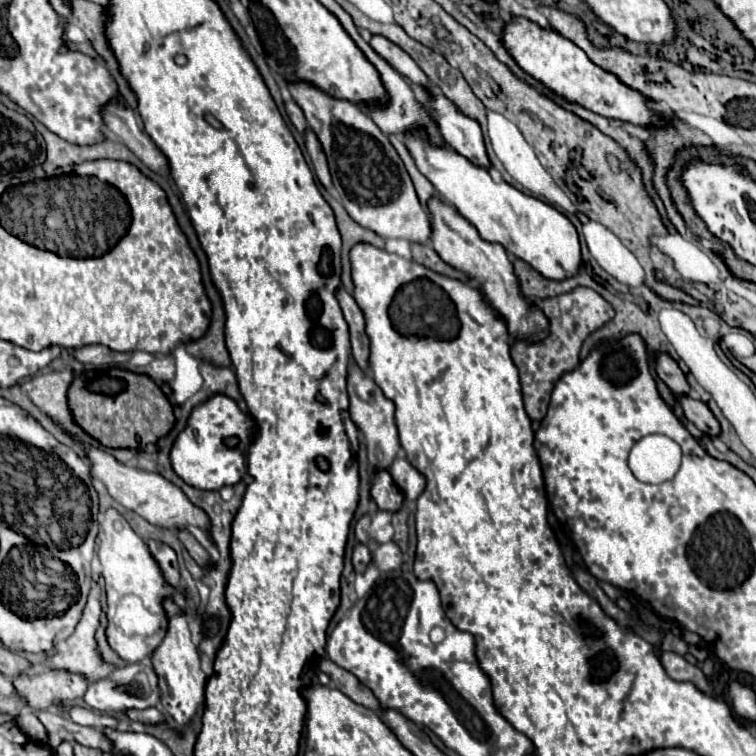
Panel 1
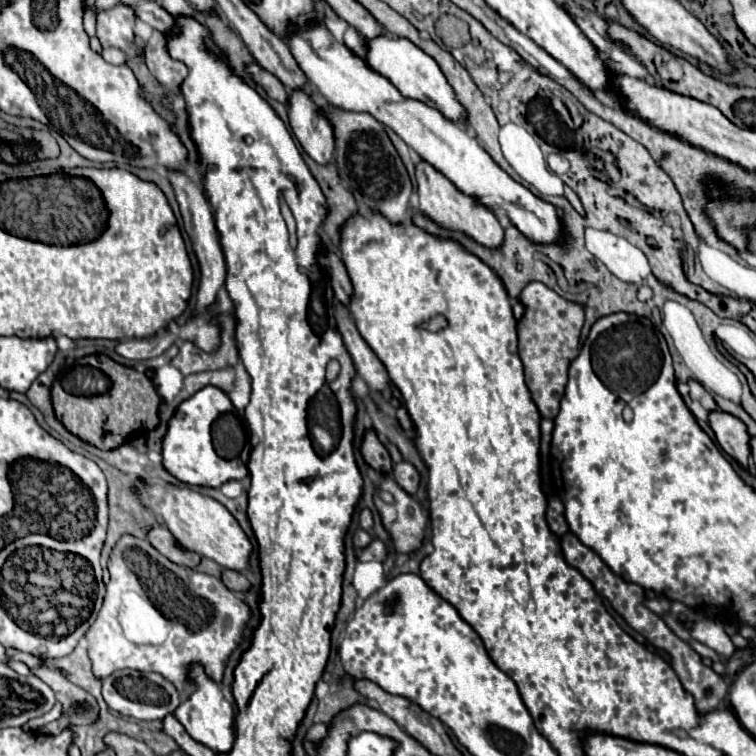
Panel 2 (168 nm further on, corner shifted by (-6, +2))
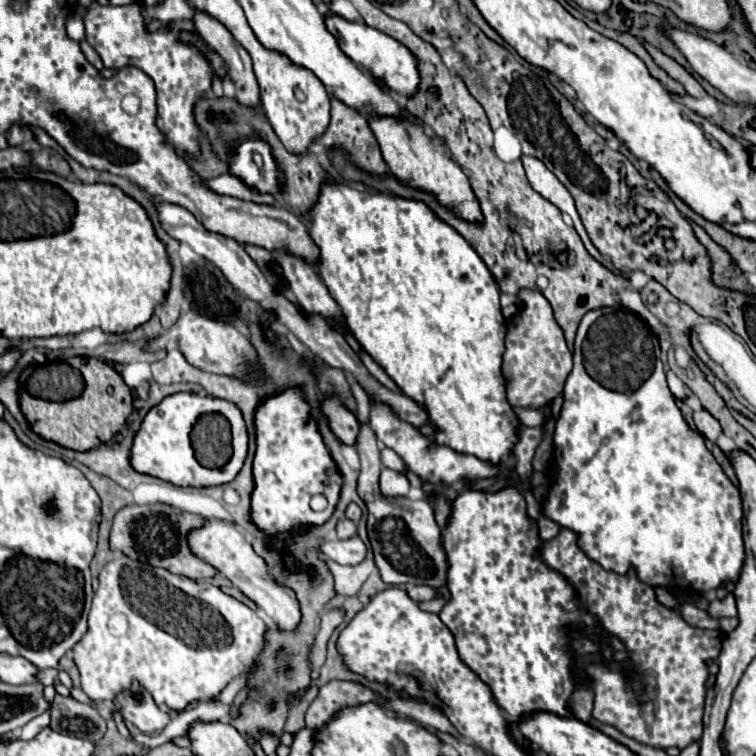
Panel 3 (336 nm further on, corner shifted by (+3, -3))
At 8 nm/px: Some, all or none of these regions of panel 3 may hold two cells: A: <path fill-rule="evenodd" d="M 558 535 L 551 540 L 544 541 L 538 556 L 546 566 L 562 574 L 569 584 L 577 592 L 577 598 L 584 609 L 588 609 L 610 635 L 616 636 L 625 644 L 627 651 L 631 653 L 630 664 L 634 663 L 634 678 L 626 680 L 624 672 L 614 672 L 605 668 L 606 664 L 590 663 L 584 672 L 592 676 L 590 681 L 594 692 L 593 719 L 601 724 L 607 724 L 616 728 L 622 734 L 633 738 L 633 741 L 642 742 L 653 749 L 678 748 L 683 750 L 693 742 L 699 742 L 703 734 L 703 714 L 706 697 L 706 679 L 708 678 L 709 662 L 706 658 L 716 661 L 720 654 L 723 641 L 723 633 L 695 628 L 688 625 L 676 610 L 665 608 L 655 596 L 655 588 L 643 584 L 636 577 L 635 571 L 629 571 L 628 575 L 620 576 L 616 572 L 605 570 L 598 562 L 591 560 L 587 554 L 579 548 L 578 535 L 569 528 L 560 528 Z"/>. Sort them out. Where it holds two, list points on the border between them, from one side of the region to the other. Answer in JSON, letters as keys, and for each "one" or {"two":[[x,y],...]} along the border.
{"A":"one"}

